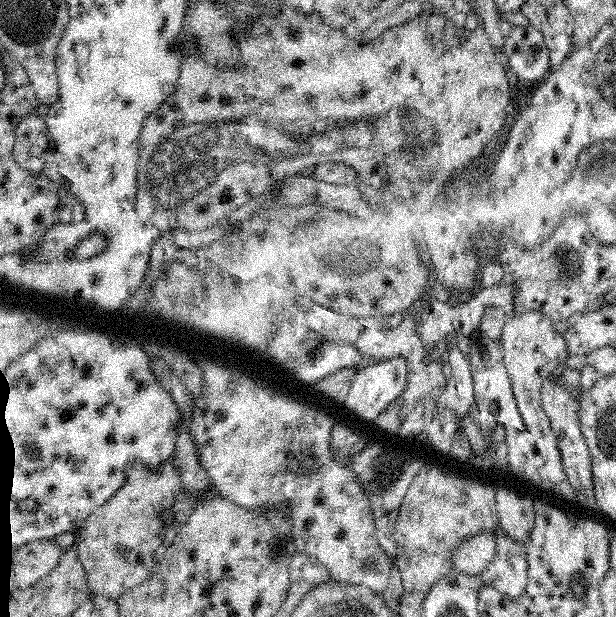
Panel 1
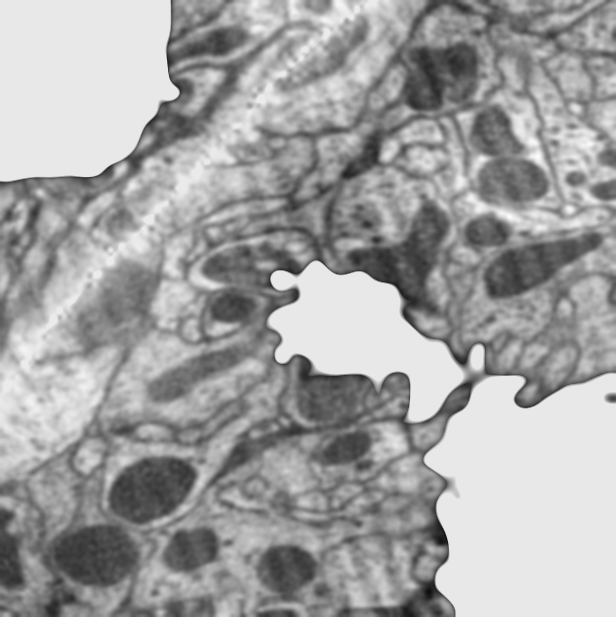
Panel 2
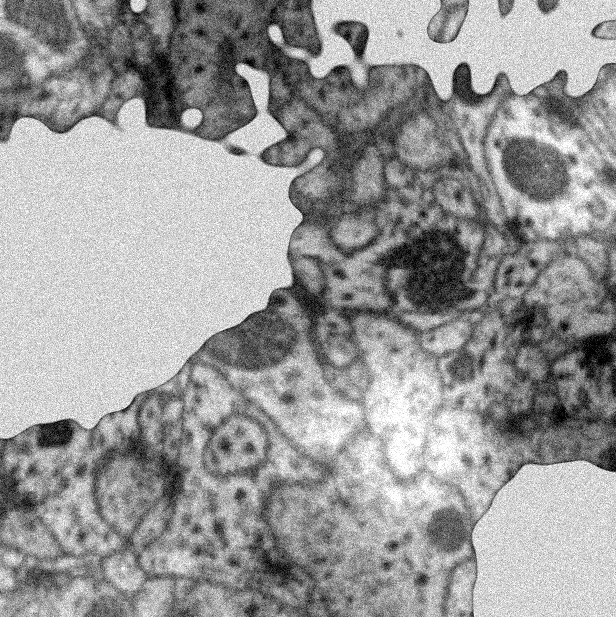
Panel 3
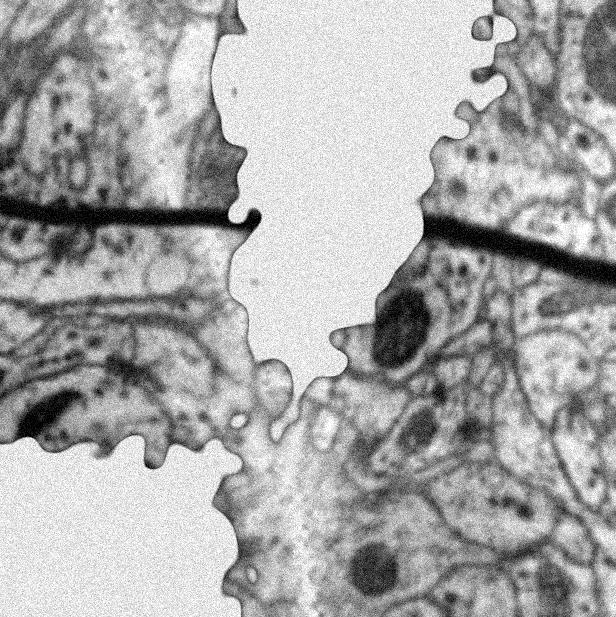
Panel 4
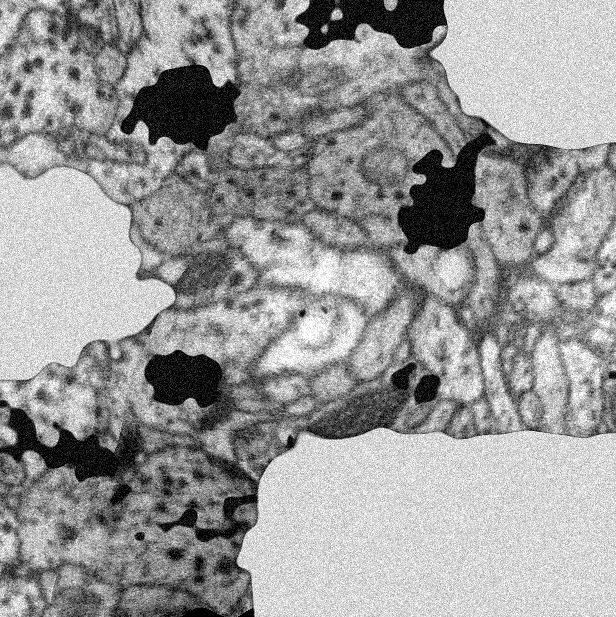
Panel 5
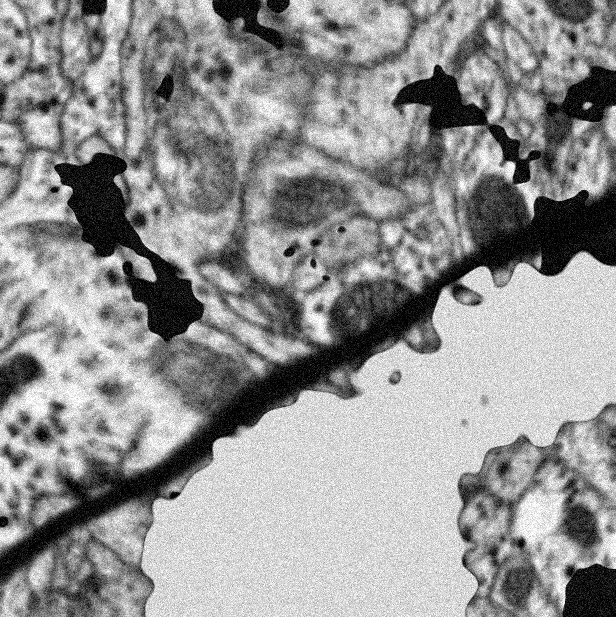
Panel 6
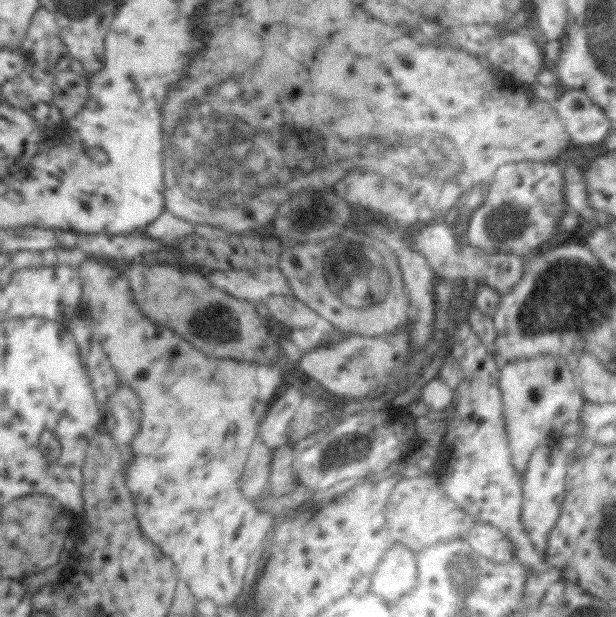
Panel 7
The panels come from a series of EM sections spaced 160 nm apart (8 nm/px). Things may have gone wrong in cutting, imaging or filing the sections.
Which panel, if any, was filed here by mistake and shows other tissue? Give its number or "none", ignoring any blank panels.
2

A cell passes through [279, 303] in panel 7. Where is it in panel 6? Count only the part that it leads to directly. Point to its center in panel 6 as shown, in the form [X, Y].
[300, 192]

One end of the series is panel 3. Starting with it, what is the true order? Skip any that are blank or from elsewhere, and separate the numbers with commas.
3, 6, 4, 7, 1, 5

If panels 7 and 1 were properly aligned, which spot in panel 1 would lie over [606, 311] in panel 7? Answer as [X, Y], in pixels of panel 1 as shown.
[598, 270]

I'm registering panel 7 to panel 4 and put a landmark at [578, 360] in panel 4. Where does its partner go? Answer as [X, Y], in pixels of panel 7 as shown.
[563, 390]

